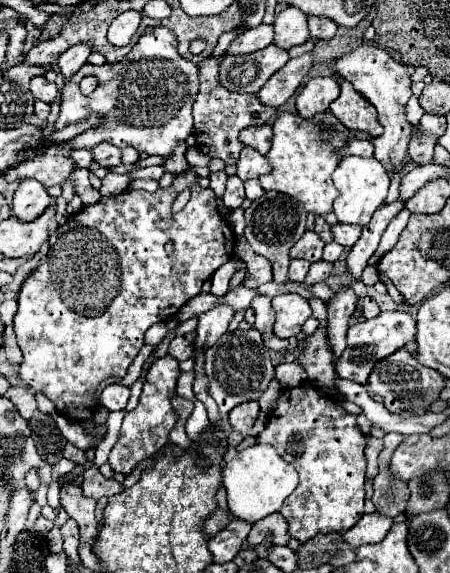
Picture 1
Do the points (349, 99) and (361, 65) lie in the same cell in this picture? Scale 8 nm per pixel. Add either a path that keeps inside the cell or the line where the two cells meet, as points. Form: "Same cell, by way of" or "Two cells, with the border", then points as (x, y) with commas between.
Two cells, with the border (338, 78), (345, 79), (348, 83), (351, 83), (352, 87), (377, 109), (377, 118), (382, 132), (379, 137), (374, 138)

